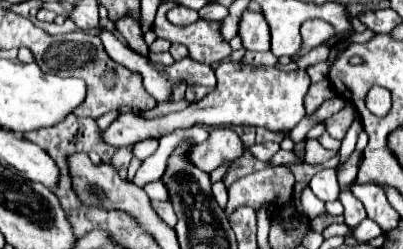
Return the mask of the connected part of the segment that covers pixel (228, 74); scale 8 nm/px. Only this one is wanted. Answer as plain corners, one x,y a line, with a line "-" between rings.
226,61
216,67
218,85
212,93
208,93
202,101
191,104
178,113
170,113
158,119
142,119
136,113
118,115
104,131
104,143
112,147
124,147
148,137
162,137
174,129
186,129
195,124
208,126
250,125
264,127
268,131
290,131
294,129
306,115
304,111
304,95
310,87
310,77
304,69
286,73
274,67
250,67
242,61

